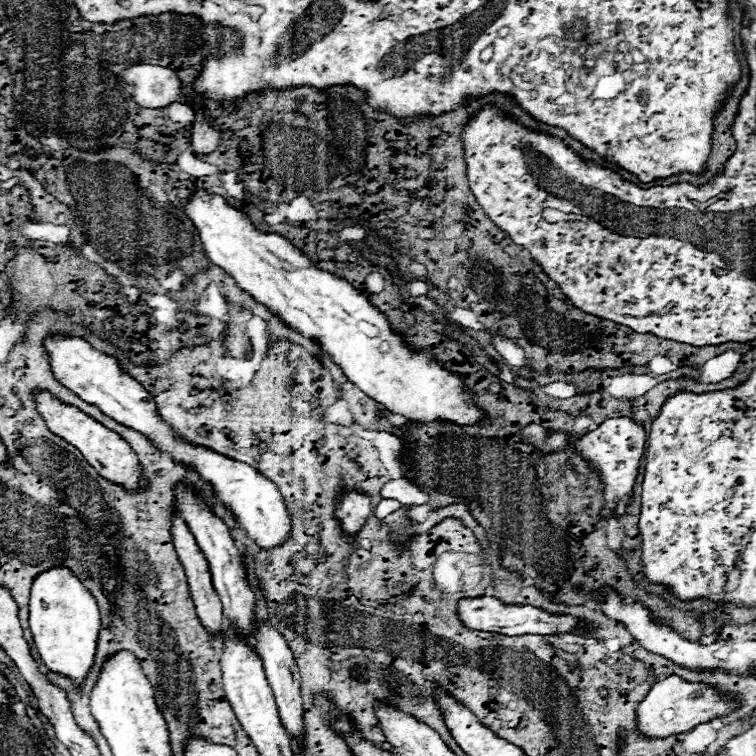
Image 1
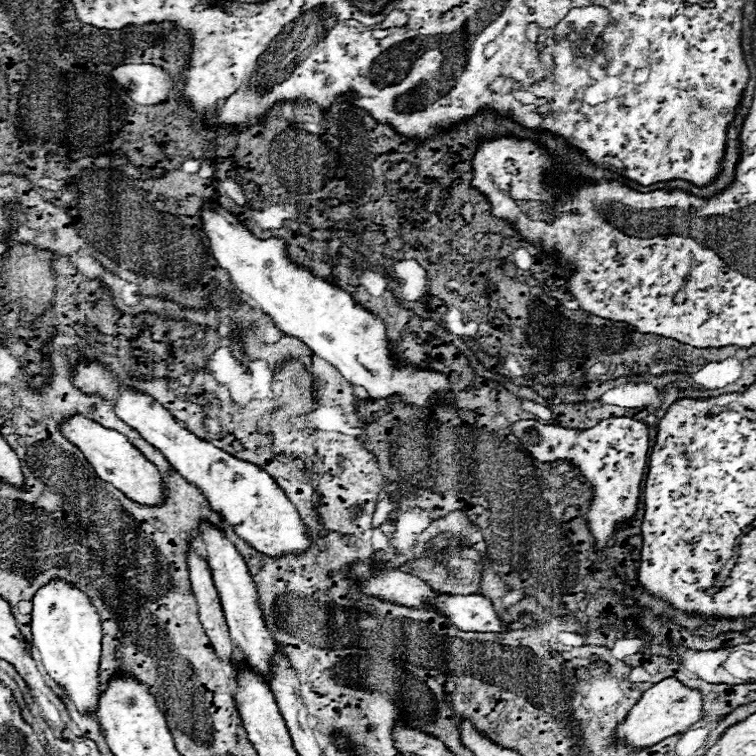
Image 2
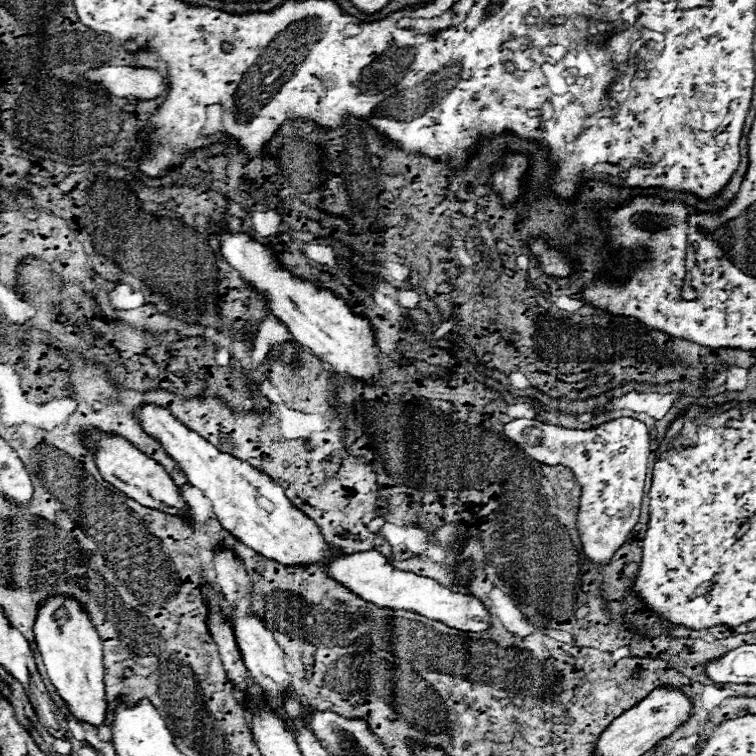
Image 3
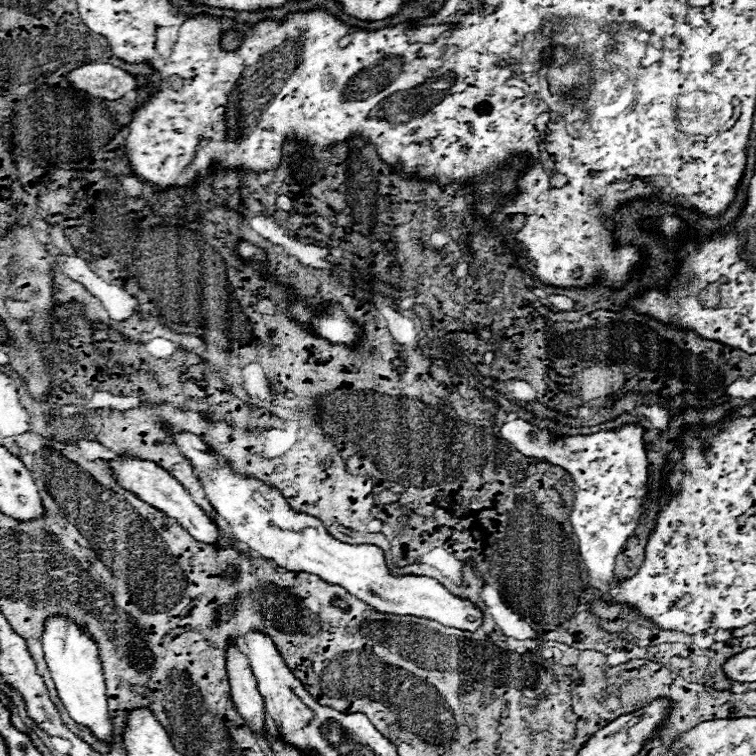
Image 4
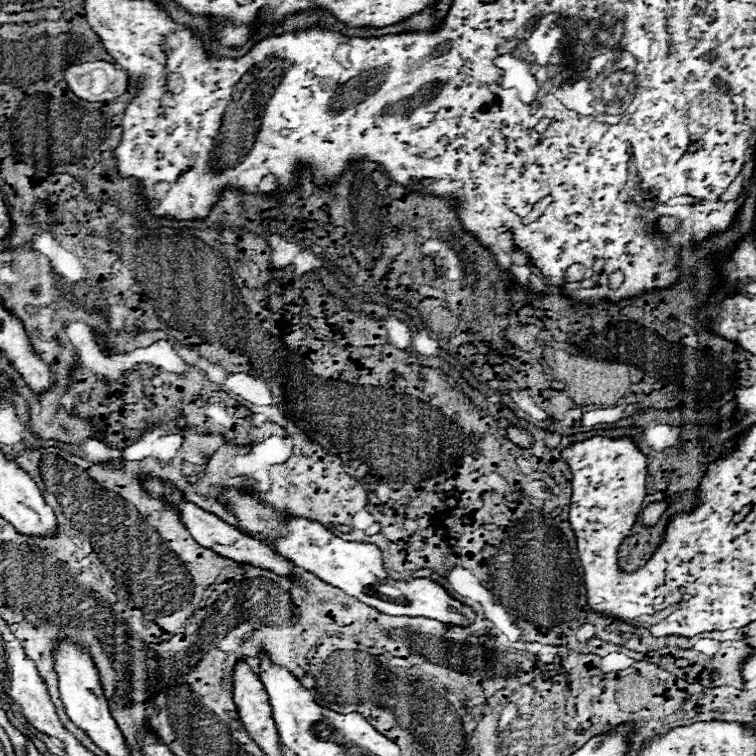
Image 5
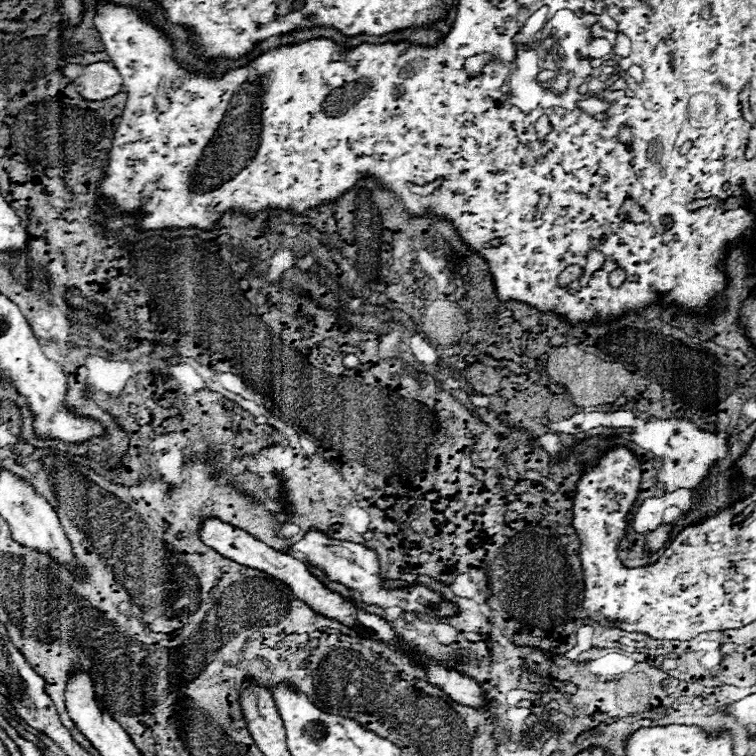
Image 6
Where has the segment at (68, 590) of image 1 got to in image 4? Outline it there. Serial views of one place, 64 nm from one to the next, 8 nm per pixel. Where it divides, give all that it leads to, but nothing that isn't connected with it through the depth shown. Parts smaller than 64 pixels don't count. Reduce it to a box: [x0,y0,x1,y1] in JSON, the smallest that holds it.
[42,616,112,742]

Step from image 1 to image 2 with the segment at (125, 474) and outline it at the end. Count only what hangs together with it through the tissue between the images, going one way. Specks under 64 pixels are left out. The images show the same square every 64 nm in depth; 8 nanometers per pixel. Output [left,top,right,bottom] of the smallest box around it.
[58,414,162,504]

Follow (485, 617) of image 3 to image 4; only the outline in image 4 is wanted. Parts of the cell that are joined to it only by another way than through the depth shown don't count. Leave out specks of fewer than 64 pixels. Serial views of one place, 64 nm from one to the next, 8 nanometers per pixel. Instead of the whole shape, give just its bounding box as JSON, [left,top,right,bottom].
[170,432,482,632]

